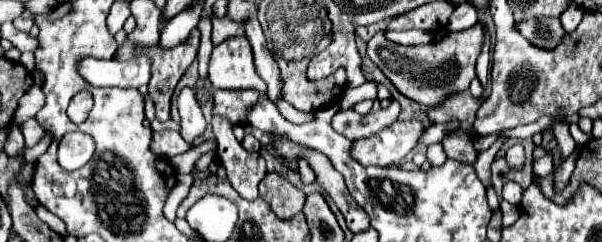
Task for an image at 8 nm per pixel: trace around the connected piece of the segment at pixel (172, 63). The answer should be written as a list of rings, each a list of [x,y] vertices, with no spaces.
[[[196,28],[192,36],[188,38],[188,44],[180,44],[172,50],[162,48],[150,48],[150,50],[138,50],[136,56],[152,56],[152,78],[148,82],[150,98],[156,108],[156,118],[160,122],[170,120],[170,98],[174,92],[174,86],[186,72],[186,68],[194,62],[200,46],[200,30]]]

